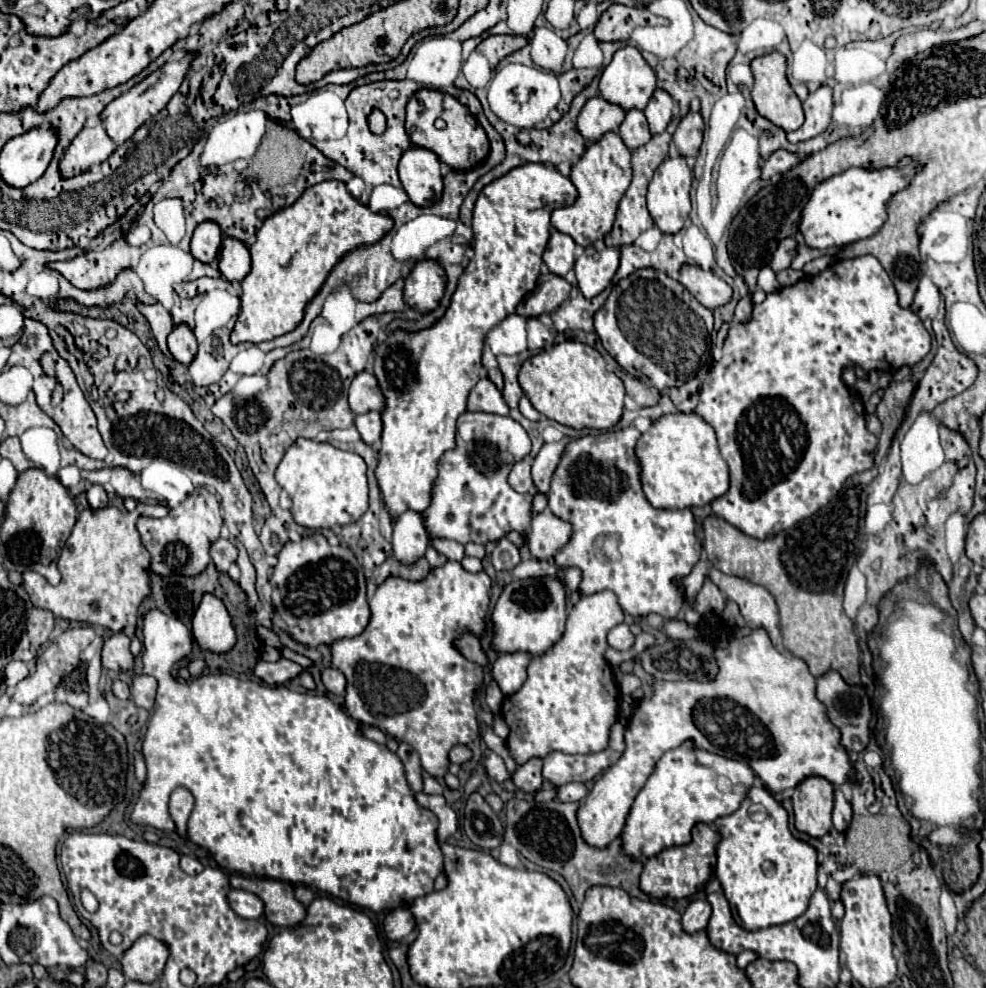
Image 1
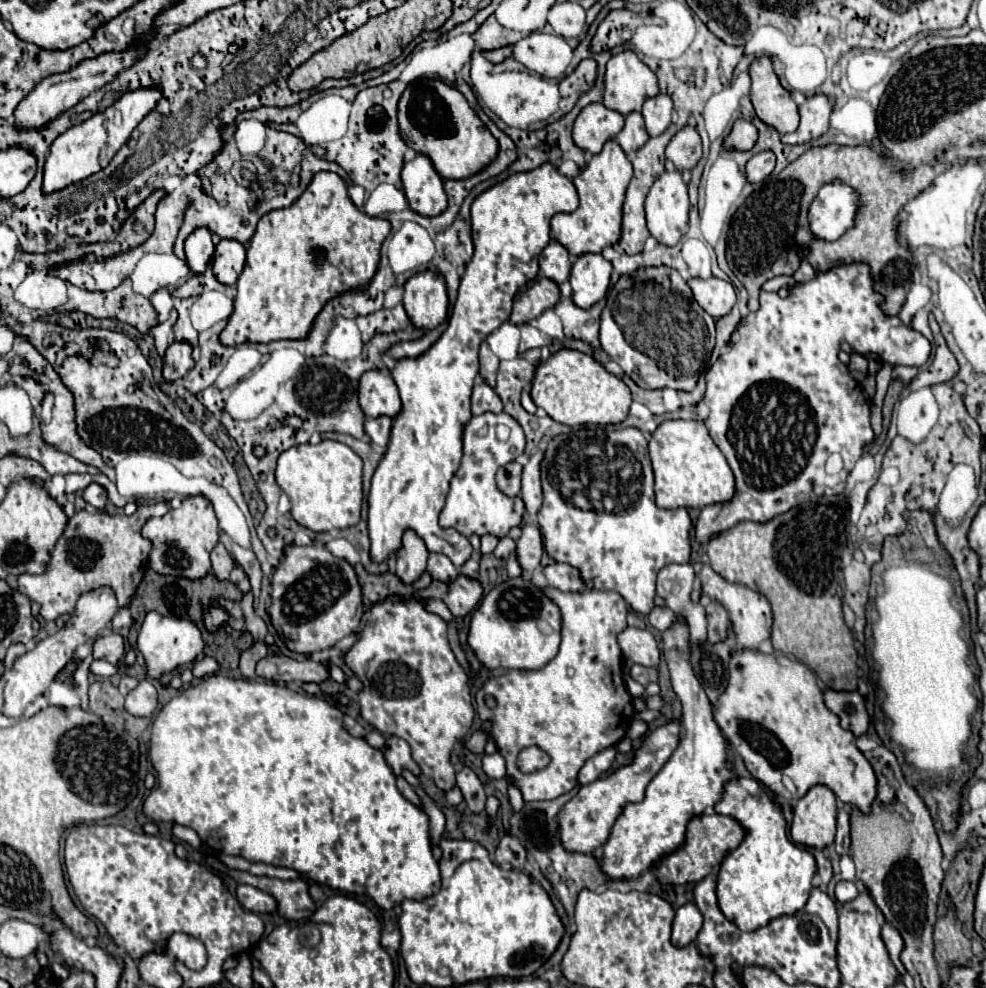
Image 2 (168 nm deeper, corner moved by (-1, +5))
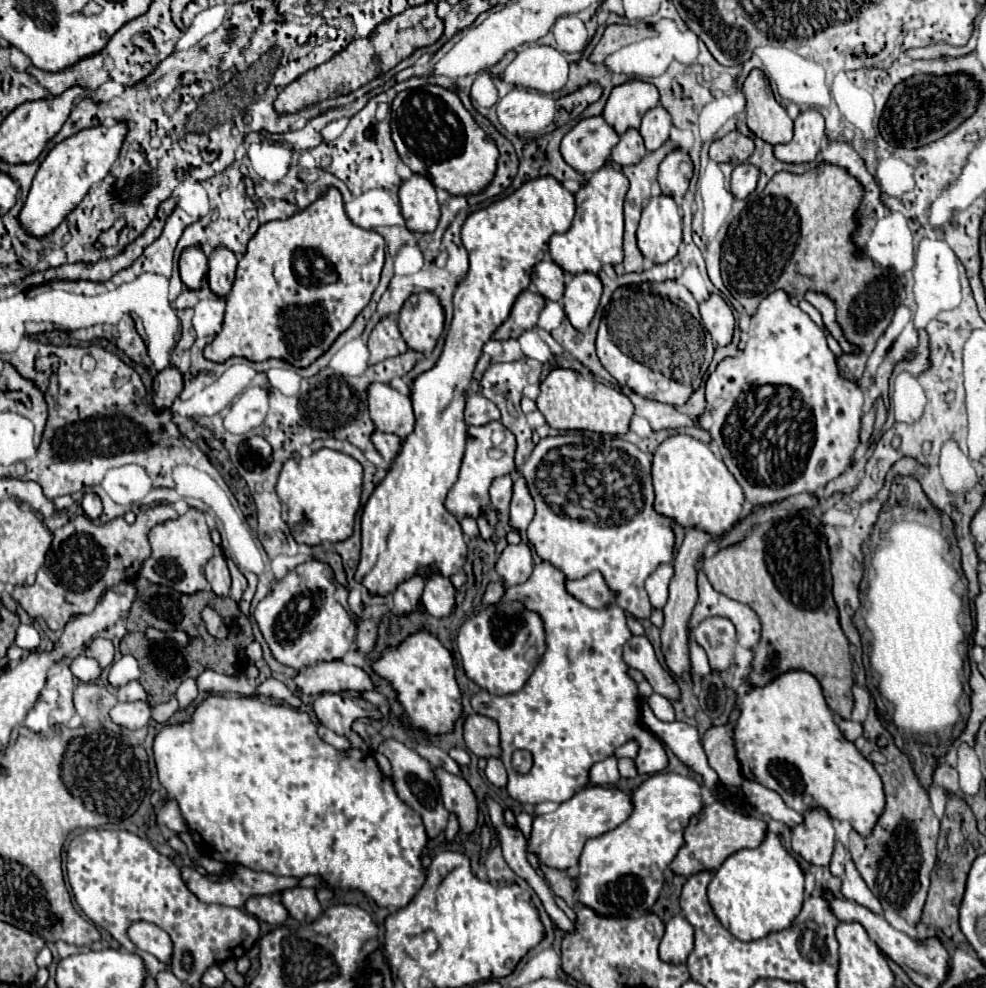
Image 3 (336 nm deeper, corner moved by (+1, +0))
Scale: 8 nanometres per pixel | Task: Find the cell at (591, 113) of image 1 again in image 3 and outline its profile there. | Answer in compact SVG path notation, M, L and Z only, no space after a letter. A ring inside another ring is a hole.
M590 116L580 120L564 138L560 152L564 160L578 172L596 172L610 158L610 150L618 144L616 130L602 118Z

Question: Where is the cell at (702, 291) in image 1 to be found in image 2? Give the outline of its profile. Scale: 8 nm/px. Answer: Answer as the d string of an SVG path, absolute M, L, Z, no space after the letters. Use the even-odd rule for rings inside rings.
M710 277L710 279L690 279L688 281L698 305L712 315L714 319L722 319L728 315L736 303L736 291L732 283Z

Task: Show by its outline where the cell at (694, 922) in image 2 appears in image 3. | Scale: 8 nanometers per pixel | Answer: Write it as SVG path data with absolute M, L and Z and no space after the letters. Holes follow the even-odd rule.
M674 916L666 924L666 934L660 942L660 958L664 962L682 964L694 948L694 928L684 916Z

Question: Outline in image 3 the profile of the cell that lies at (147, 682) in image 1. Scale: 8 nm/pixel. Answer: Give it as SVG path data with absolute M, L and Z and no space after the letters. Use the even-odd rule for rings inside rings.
M122 702L110 710L110 718L128 730L138 730L150 722L152 710L148 702Z

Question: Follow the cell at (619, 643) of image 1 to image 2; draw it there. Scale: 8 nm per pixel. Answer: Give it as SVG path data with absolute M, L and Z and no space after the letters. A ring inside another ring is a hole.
M628 627L620 633L618 641L620 641L622 653L626 659L630 659L632 663L644 665L644 667L658 669L660 649L658 649L658 643L650 631Z

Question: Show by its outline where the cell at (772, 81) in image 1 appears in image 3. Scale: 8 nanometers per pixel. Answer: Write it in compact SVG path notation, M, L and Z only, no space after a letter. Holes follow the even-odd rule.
M752 70L744 82L746 122L748 128L770 144L786 144L792 140L792 118L772 94L770 82L762 70Z

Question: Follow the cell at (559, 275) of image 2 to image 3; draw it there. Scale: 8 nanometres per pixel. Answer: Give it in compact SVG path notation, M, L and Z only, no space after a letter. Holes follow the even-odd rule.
M544 258L534 266L532 282L546 300L560 300L564 292L564 270L552 258Z

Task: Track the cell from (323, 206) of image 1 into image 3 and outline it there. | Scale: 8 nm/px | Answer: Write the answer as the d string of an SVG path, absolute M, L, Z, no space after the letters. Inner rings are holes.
M330 186L308 208L286 220L272 220L258 228L254 238L248 242L246 254L238 262L234 286L226 296L224 328L204 348L204 356L212 362L224 362L232 356L242 356L252 362L282 358L296 368L310 366L370 302L372 292L378 286L382 266L384 238L374 230L356 226L344 212L338 188Z

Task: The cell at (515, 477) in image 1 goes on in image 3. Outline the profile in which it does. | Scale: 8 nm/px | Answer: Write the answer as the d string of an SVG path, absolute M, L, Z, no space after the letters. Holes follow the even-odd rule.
M506 474L506 476L500 476L492 482L492 488L490 488L490 500L492 500L492 506L500 512L500 514L506 514L508 508L510 508L510 498L512 498L512 476Z

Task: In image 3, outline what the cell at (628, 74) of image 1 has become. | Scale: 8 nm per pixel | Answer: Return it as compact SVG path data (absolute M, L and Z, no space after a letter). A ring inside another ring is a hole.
M628 80L612 88L602 116L618 134L624 134L628 128L640 128L642 116L658 104L660 98L654 84Z

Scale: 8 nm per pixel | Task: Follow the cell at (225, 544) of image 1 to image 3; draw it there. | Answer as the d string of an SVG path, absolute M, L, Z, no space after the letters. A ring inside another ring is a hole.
M216 552L210 562L206 564L206 580L210 582L214 594L228 596L230 594L230 572L226 566L226 560L220 552Z

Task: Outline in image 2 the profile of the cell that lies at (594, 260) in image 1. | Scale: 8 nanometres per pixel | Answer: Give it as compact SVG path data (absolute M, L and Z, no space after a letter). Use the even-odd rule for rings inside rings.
M582 255L574 261L570 273L572 285L572 301L580 309L590 309L598 303L610 283L612 265L602 255Z

